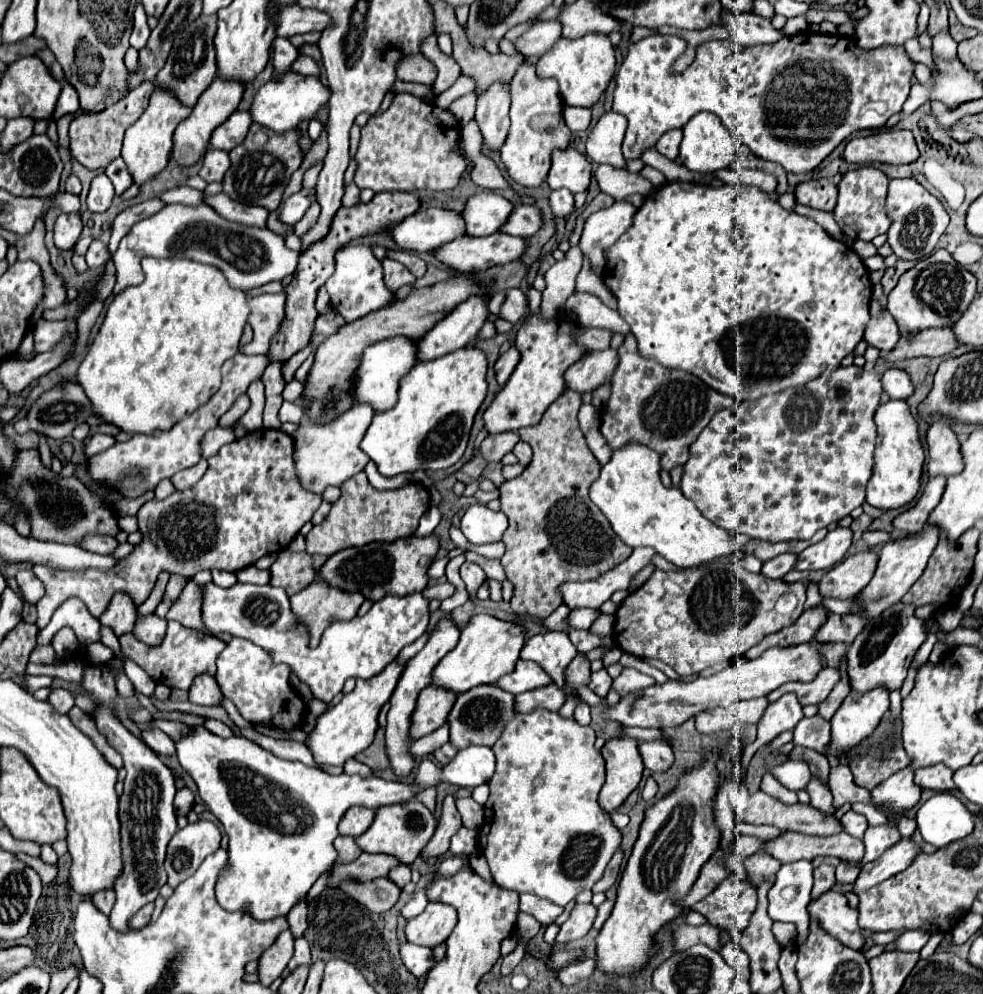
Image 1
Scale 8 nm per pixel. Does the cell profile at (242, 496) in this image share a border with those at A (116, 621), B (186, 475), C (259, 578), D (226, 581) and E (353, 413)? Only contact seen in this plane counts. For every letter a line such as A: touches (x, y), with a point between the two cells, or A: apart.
A: touches (113, 598)
B: touches (197, 481)
C: touches (243, 568)
D: touches (223, 570)
E: touches (295, 473)

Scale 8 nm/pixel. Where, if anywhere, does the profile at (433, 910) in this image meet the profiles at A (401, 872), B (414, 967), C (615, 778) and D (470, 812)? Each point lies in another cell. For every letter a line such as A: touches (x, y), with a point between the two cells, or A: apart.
A: apart
B: touches (417, 944)
C: apart
D: apart

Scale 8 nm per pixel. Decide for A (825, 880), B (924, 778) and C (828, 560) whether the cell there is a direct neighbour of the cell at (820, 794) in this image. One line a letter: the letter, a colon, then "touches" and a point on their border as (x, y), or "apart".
A: apart
B: apart
C: apart

